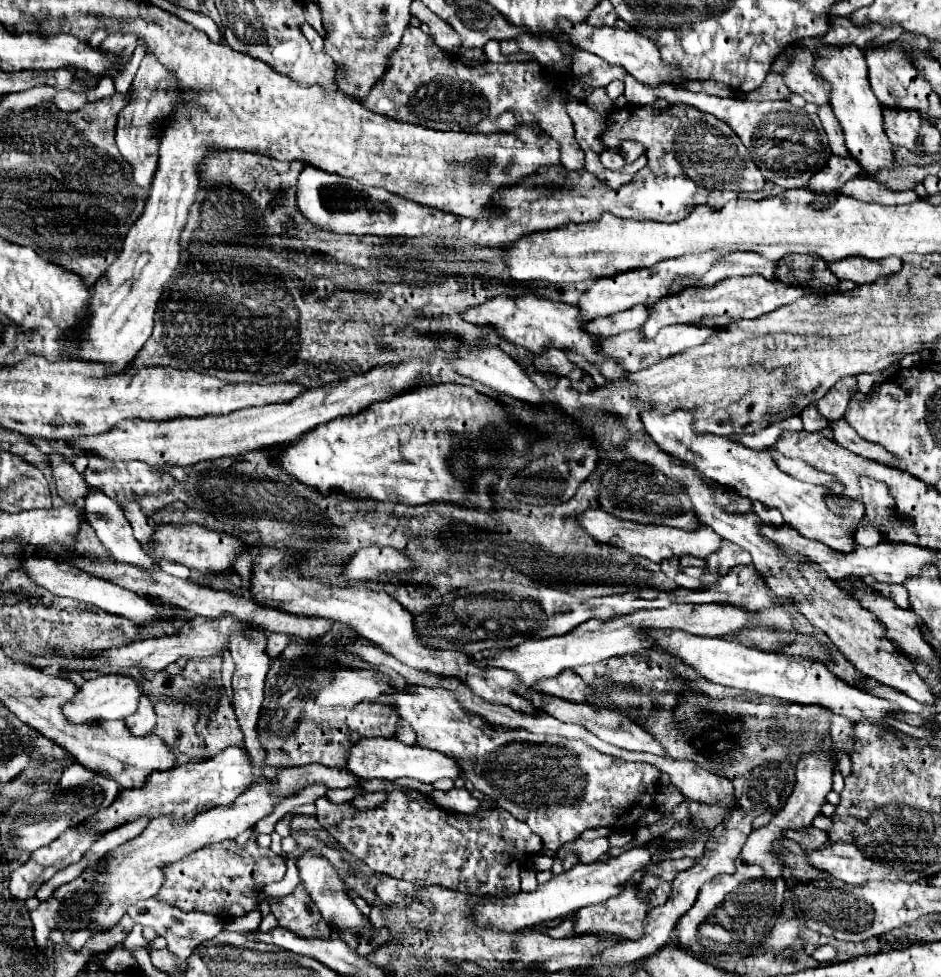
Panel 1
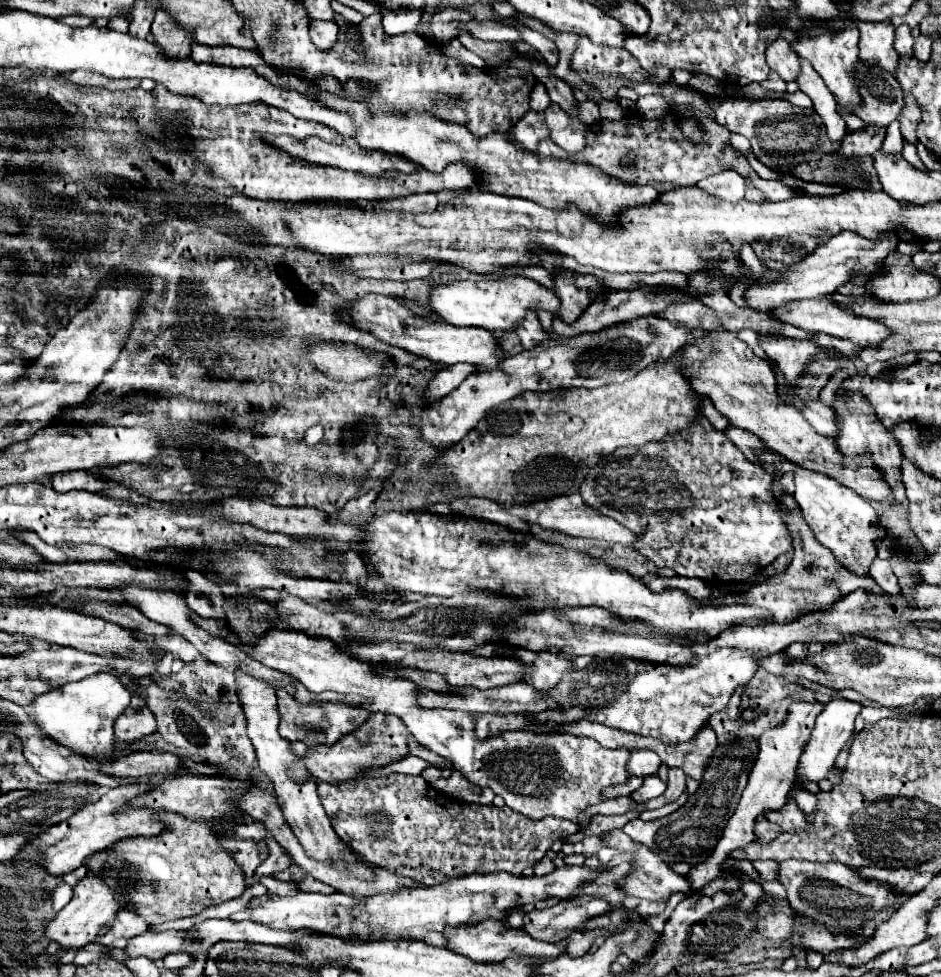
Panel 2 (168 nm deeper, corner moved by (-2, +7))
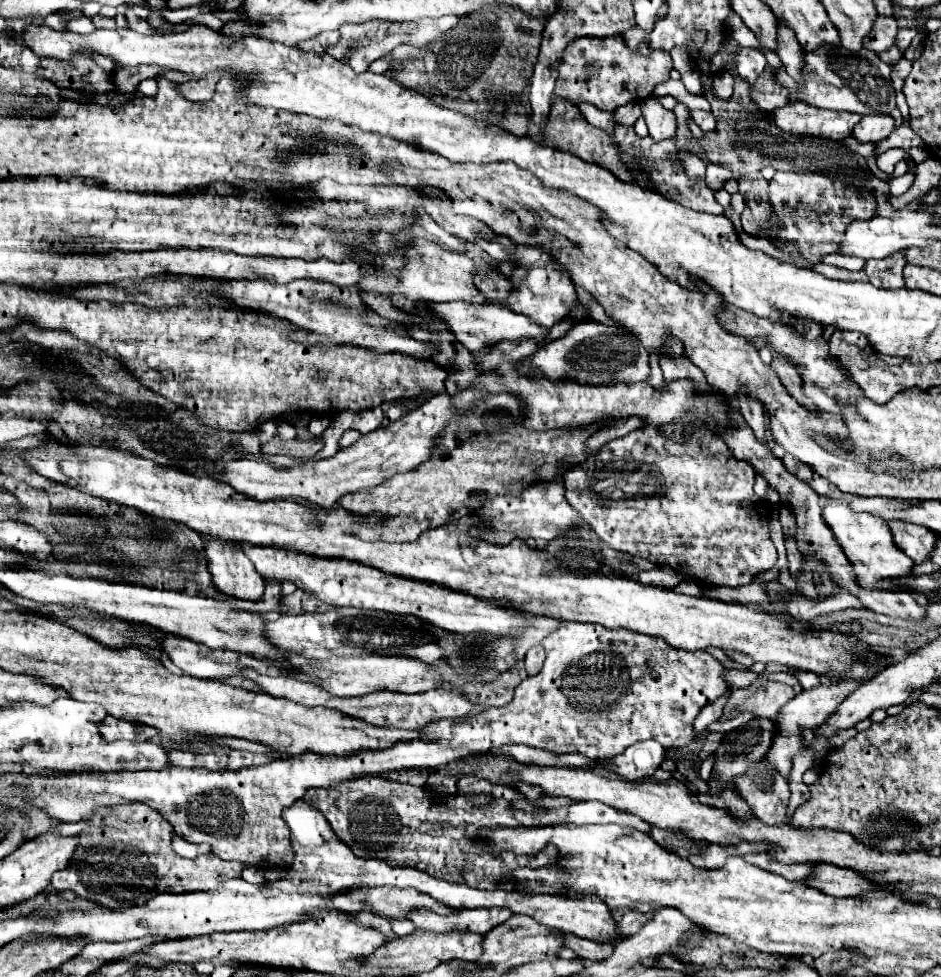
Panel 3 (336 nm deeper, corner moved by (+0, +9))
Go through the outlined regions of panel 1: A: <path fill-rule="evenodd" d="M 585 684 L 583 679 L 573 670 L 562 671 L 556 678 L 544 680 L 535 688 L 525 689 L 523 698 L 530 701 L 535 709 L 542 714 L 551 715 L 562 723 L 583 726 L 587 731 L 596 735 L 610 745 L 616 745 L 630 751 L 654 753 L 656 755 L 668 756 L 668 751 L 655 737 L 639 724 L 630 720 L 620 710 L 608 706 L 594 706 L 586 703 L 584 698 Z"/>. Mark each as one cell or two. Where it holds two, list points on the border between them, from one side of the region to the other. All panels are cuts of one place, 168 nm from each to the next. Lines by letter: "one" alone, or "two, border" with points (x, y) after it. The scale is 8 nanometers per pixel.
A: two, border (533, 689), (573, 702), (585, 702)

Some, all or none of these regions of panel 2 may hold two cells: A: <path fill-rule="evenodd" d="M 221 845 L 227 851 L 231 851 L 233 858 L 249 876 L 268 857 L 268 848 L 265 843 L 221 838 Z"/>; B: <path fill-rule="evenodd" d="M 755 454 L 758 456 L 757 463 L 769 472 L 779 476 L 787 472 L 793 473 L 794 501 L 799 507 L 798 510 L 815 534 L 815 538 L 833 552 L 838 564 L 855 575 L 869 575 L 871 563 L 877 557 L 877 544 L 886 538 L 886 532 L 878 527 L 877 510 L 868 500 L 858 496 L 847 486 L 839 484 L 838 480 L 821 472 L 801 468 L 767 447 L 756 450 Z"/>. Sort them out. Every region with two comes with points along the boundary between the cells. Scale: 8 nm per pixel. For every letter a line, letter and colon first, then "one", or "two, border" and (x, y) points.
A: one
B: one

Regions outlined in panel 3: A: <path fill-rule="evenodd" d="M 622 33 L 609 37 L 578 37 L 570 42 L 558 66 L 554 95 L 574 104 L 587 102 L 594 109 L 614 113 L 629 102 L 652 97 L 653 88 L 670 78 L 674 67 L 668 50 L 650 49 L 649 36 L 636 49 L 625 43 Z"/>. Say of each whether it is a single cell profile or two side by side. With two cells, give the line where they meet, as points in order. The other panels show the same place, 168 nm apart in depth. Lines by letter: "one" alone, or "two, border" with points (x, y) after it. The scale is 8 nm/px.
A: one

